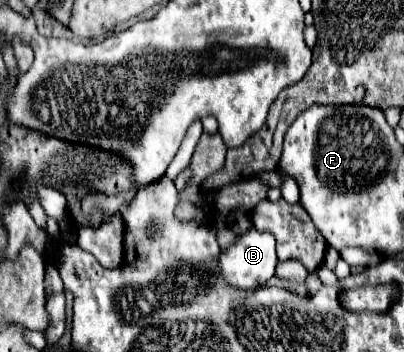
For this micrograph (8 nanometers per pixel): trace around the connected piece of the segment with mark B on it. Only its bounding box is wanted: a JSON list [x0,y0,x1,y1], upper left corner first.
[218,227,276,289]

